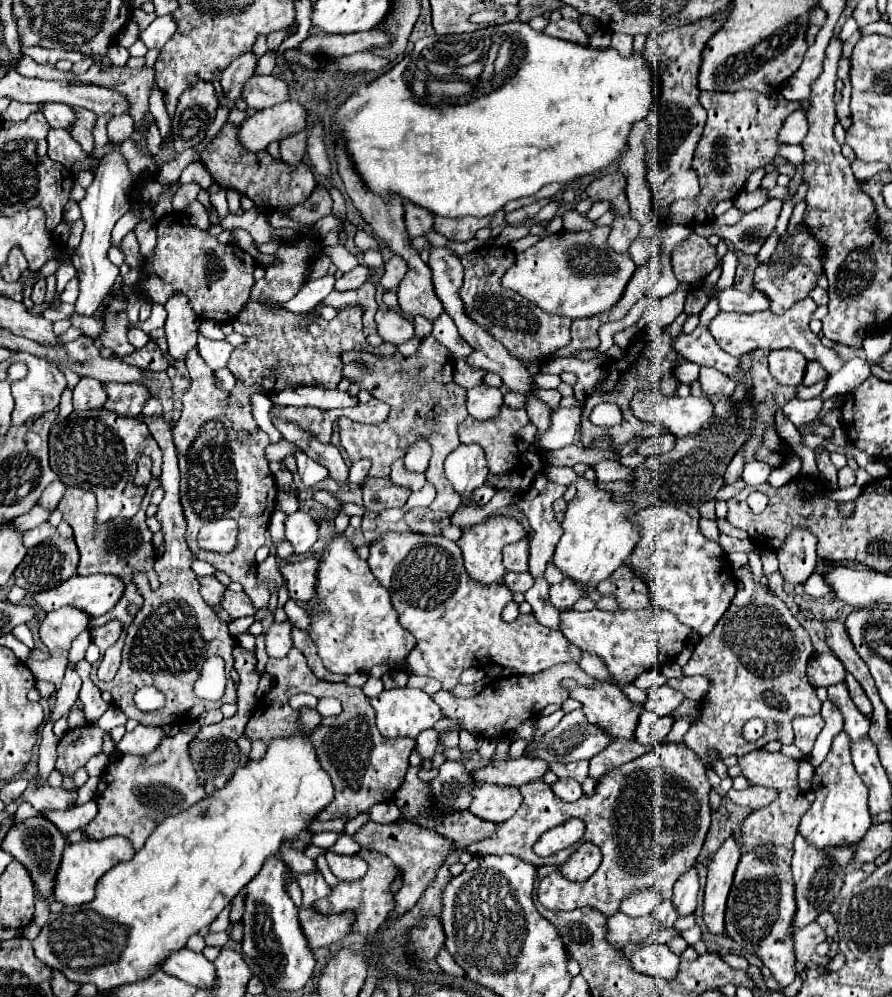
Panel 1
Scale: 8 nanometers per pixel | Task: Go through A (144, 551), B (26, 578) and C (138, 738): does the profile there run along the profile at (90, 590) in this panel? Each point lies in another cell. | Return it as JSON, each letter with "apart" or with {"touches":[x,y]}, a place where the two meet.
{"A":{"touches":[111,574]},"B":{"touches":[56,586]},"C":"apart"}

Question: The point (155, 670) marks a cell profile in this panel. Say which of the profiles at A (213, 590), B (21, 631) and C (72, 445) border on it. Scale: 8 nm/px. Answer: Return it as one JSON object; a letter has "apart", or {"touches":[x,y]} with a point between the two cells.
{"A":{"touches":[202,596]},"B":"apart","C":{"touches":[155,440]}}

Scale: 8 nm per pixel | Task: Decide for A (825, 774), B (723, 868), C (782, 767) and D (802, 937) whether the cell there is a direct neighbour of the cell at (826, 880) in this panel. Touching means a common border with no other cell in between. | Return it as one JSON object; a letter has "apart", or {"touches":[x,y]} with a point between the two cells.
{"A":{"touches":[818,846]},"B":"apart","C":{"touches":[794,884]},"D":{"touches":[804,926]}}

